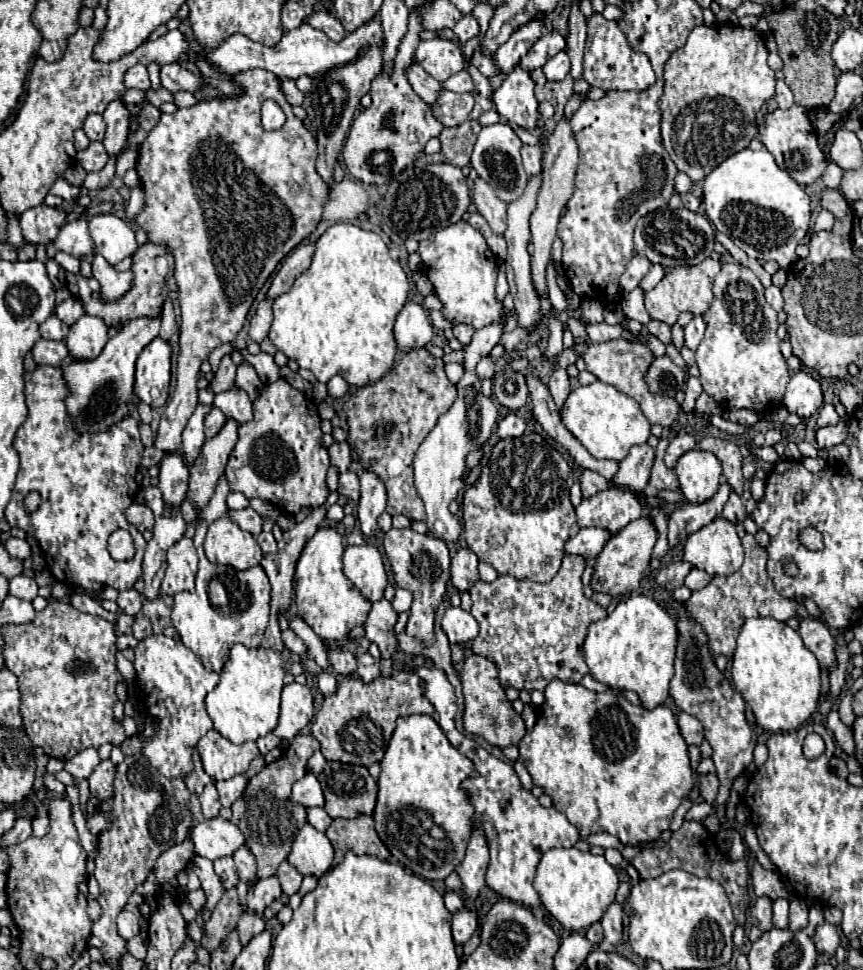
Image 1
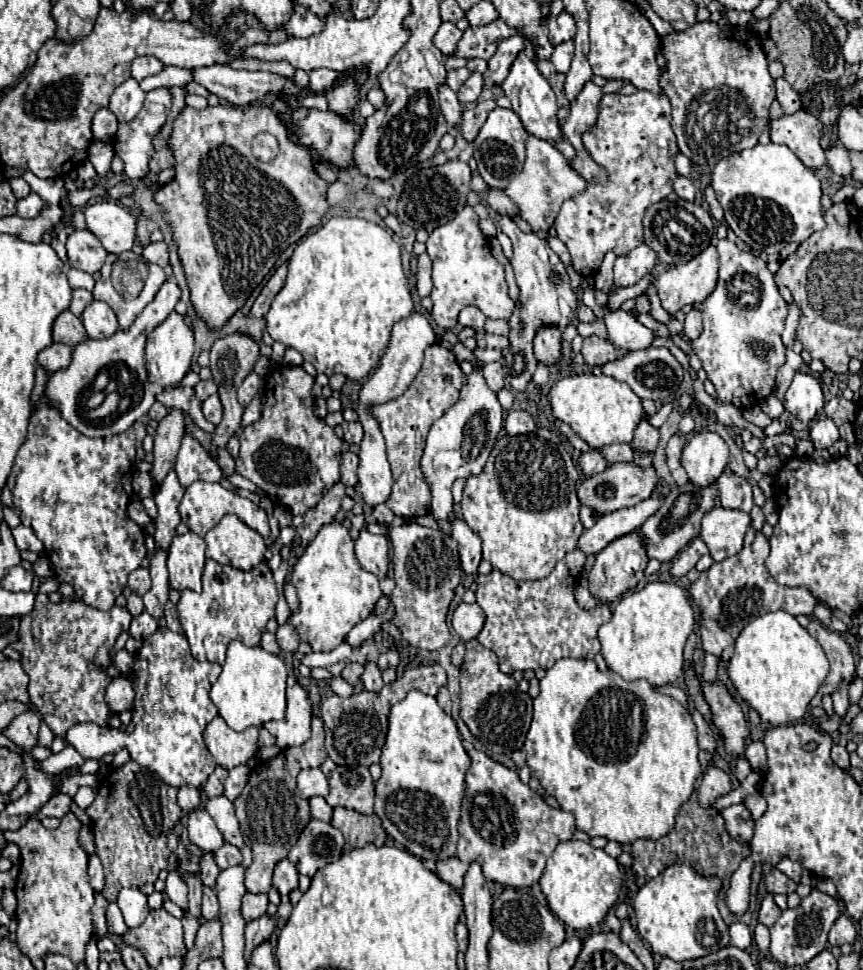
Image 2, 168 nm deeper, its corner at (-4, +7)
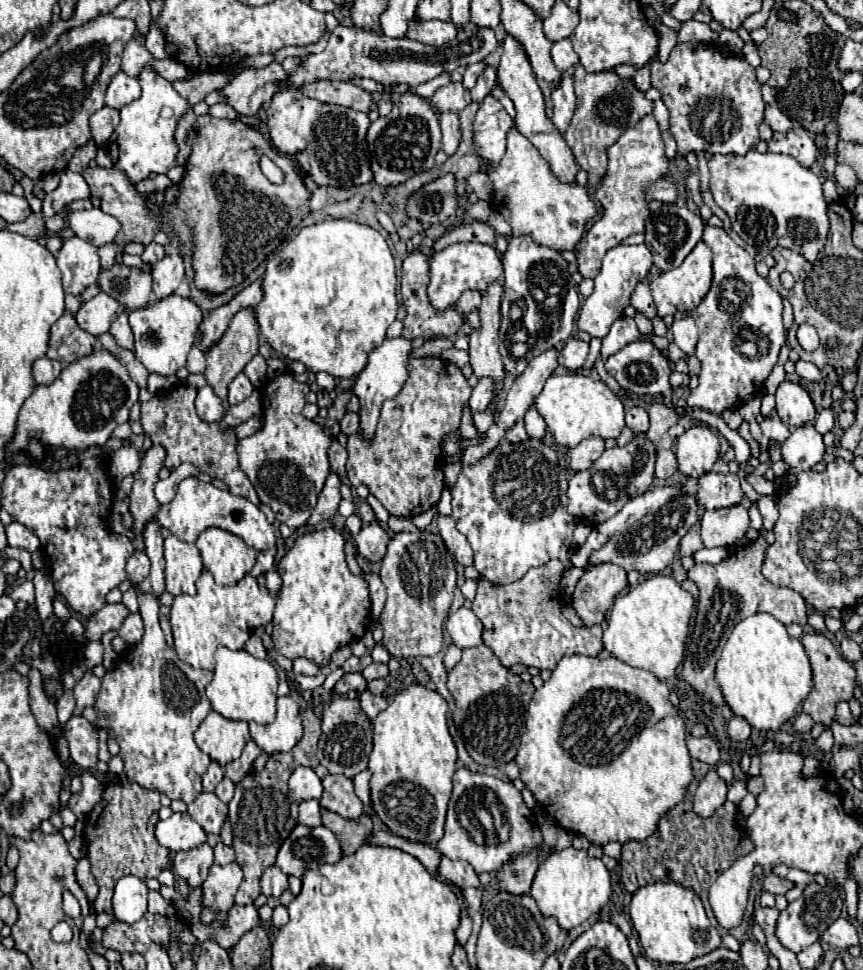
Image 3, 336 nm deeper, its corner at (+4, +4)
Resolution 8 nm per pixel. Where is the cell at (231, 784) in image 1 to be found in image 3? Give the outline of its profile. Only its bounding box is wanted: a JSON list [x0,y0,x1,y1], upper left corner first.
[214,777,234,803]

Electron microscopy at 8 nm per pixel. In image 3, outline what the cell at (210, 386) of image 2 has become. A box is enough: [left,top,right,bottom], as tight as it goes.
[140,383,262,505]

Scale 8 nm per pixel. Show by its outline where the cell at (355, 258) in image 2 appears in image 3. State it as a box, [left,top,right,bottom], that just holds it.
[256,219,398,377]

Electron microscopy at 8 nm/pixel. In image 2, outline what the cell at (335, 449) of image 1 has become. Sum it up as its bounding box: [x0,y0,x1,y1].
[342,422,364,444]

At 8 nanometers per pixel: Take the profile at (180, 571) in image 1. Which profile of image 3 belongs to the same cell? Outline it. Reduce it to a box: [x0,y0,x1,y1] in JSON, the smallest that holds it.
[164,535,202,595]

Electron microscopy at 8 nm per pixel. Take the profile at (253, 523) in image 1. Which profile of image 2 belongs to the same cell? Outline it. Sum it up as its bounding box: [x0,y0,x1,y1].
[178,480,270,538]

